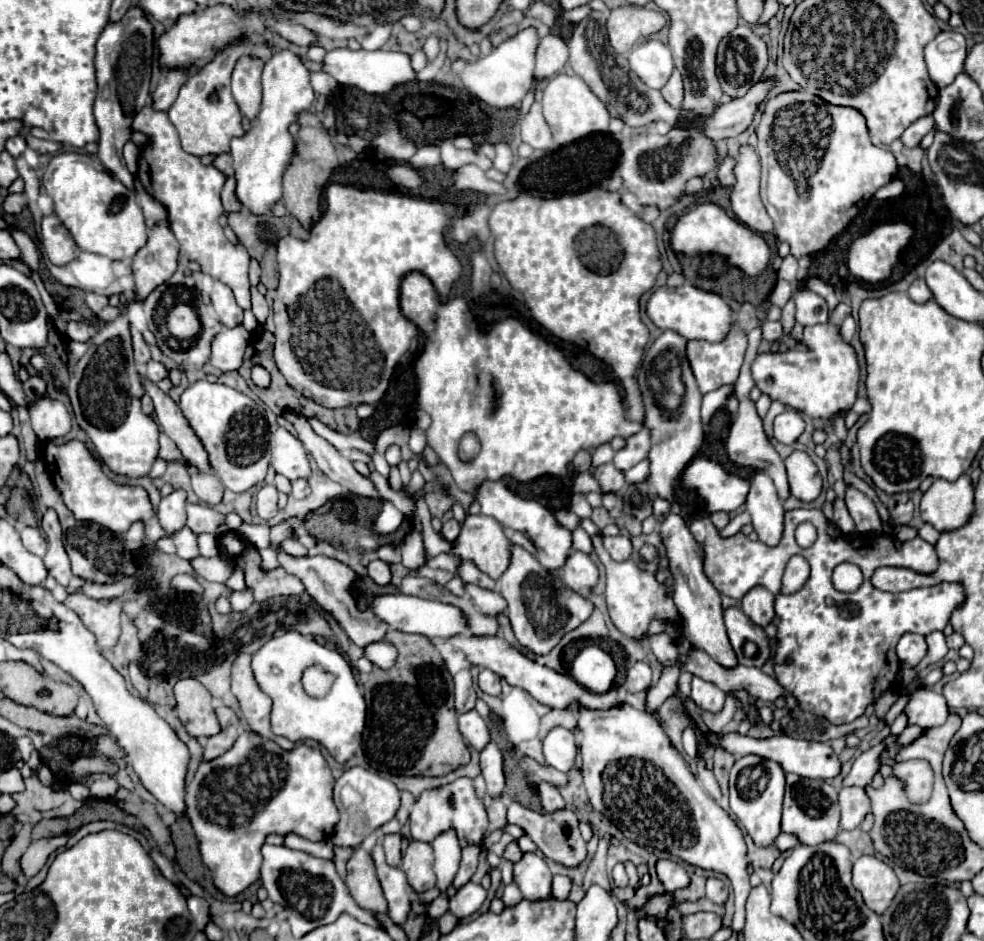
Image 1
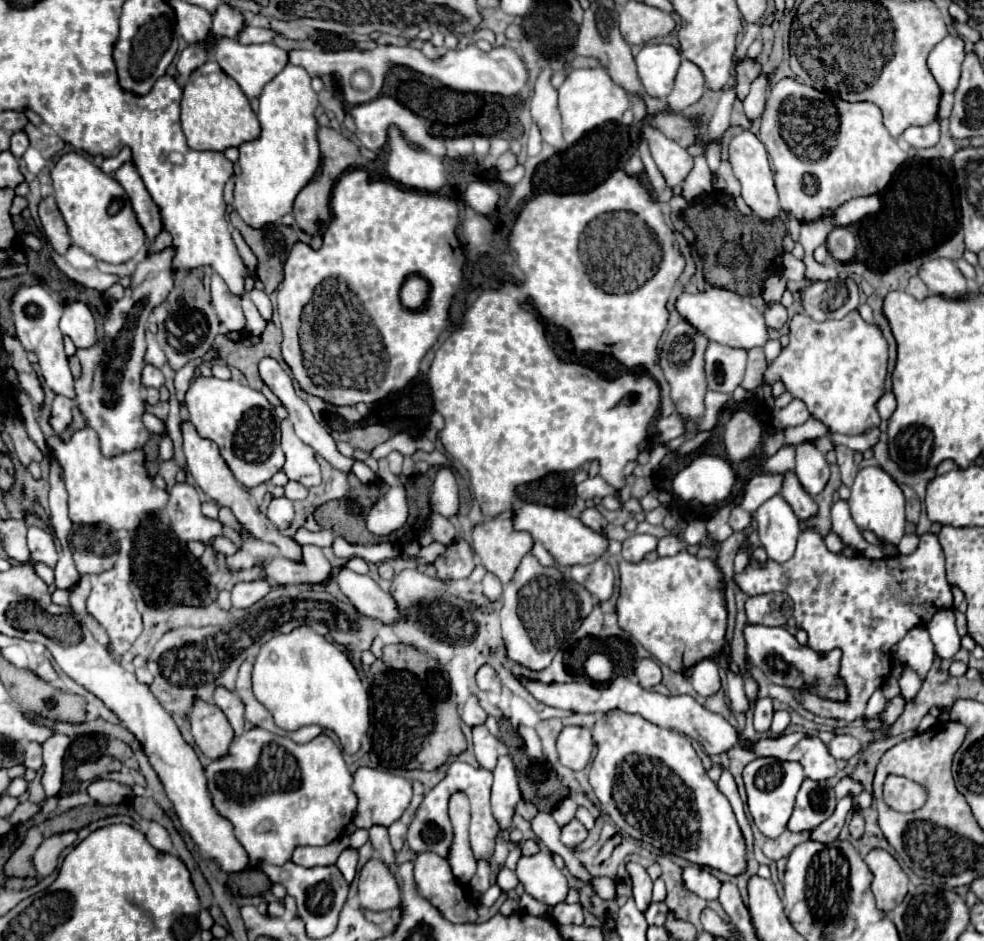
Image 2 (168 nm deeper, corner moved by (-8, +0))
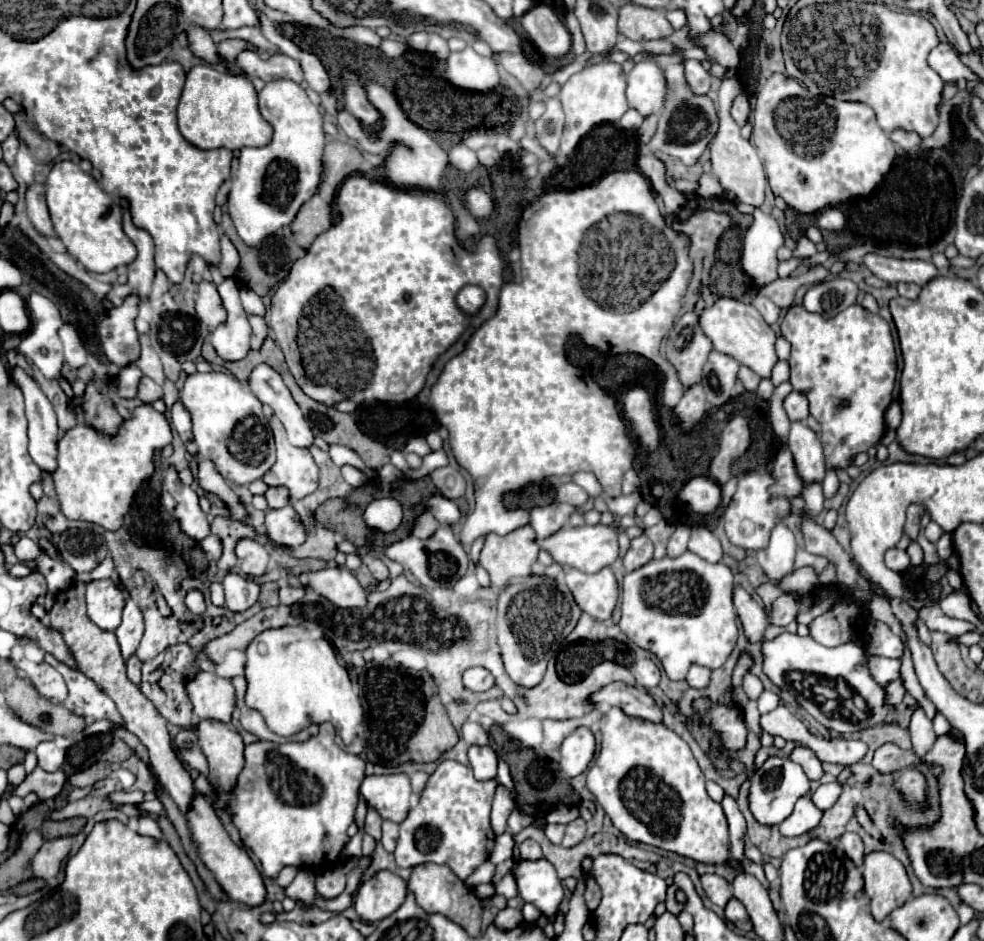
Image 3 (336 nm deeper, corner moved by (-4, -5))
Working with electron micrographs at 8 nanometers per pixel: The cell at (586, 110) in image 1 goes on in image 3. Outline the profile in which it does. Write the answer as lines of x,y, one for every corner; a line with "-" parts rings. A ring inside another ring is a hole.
599,63
575,73
561,87
559,99
567,115
559,151
567,158
573,156
577,143
580,143
593,127
605,121
619,121
621,115
629,109
629,103
625,97
625,75
619,63

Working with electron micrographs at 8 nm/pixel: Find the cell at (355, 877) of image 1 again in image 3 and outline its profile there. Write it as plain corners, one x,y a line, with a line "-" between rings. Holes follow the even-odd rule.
379,871
361,883
355,895
355,911
363,921
375,923
389,917
405,901
407,883
391,871

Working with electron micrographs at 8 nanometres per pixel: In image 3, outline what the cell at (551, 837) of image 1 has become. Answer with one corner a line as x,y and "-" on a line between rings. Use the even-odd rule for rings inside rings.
579,817
571,823
567,823
567,831
565,831
565,839
563,839
563,847
573,847
577,843
581,843
585,837
585,821

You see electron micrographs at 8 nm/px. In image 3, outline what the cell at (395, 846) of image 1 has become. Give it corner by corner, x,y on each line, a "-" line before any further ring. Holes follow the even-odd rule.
383,821
383,837
381,837
381,845
385,847
385,851
393,851
399,839
399,825
393,821

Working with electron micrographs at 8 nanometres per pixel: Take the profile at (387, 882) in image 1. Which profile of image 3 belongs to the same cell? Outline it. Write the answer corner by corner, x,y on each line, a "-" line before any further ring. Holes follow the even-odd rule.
369,809
367,819
365,819
365,833
369,833
375,841
379,841
379,837
381,837
381,823
383,823
383,819
379,817
379,813
375,809

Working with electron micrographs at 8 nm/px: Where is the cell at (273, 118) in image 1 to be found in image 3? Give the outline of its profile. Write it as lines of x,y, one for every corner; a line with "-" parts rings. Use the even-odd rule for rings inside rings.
271,81
259,93
259,111
273,127
271,143
259,149
241,149
237,179
229,193
229,215
239,237
257,245
283,225
289,225
299,207
317,191
321,179
321,155
325,147
323,117
295,81

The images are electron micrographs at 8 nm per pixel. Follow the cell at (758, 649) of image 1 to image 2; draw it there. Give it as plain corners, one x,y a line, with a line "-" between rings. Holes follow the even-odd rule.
753,624
745,628
745,642
747,642
747,656
751,658
751,664
755,664
773,684
793,688
793,690
801,690
803,686
809,686
811,692
821,698
831,698
837,702
847,700
847,688
843,678
839,676
839,662
841,662
839,648
827,654
819,654
809,646
801,646
787,628
767,628
767,626
753,626

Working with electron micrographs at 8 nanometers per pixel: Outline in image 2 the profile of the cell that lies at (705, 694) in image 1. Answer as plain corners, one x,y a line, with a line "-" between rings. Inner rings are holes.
713,660
699,662
691,674
691,682
693,682
693,688
697,690
697,694
713,696
721,688
717,664

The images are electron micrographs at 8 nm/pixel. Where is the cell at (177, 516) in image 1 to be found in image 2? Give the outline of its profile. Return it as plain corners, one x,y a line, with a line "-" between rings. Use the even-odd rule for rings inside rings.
181,482
171,488
165,512
171,520
171,528
185,542
199,540
207,544
211,538
221,534
223,524
203,516
199,494
189,482

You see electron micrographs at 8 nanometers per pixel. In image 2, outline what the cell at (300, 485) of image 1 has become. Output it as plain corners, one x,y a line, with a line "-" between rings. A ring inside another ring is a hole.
287,482
285,484
285,498
301,500
305,496
307,496
307,488
303,488
303,484
299,484
299,482

